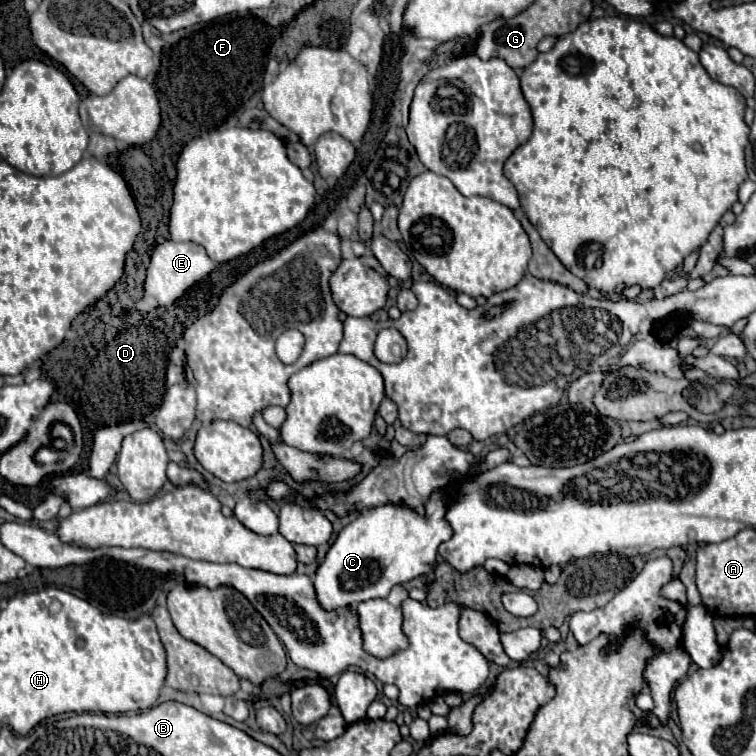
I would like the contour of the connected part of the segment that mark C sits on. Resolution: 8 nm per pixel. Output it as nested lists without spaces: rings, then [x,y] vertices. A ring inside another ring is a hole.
[[[443,491],[433,493],[425,517],[413,513],[405,505],[383,505],[363,511],[355,521],[345,525],[313,577],[319,605],[325,611],[335,611],[353,603],[383,599],[393,585],[429,573],[437,563],[437,547],[453,535],[449,523],[443,519],[449,499],[451,495]]]

